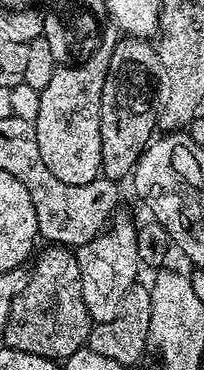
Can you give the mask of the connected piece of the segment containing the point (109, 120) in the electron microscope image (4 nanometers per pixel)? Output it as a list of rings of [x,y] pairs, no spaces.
[[[120,37],[114,45],[114,53],[110,53],[110,65],[106,69],[106,81],[102,85],[100,110],[100,169],[103,178],[127,180],[136,170],[136,163],[142,157],[142,153],[157,134],[164,70],[159,50],[150,44],[152,43],[147,38]]]

